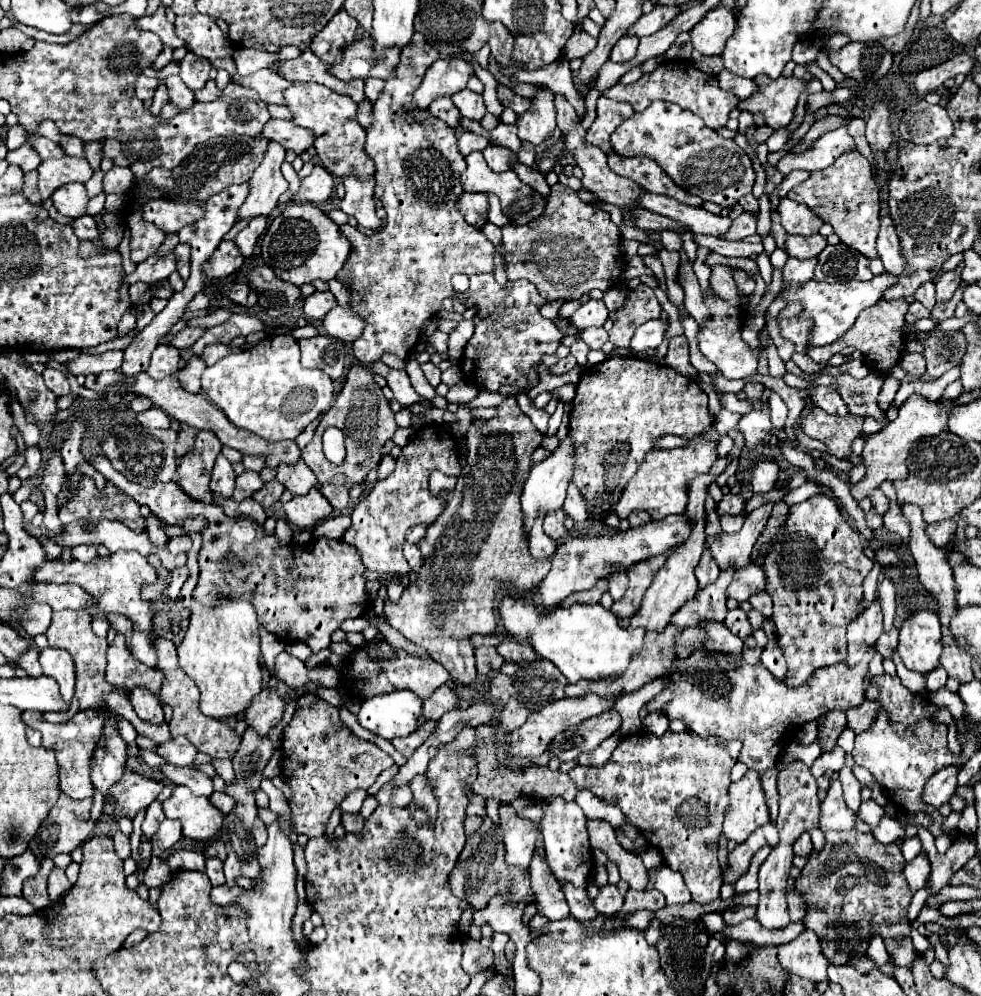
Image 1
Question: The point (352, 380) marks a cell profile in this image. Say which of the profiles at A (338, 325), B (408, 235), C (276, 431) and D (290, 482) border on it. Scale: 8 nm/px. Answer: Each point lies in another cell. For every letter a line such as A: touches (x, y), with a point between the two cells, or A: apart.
A: apart
B: touches (360, 364)
C: touches (324, 412)
D: touches (310, 469)

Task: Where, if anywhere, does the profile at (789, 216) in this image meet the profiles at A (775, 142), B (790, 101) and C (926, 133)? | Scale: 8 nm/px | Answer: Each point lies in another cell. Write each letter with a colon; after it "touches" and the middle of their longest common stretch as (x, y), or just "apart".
A: apart
B: apart
C: apart

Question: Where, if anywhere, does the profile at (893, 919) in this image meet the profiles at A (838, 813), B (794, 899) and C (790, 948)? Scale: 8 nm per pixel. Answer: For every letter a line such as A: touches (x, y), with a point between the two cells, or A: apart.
A: touches (839, 830)
B: touches (804, 899)
C: touches (820, 944)

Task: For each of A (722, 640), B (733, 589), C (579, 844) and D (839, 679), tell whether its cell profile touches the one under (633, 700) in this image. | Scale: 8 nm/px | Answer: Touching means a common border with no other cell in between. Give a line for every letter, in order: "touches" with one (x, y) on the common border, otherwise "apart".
A: apart
B: apart
C: apart
D: touches (659, 692)

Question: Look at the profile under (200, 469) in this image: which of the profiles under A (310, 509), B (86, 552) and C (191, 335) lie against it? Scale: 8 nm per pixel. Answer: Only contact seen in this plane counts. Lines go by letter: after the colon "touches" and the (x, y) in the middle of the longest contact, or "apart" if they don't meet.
A: apart
B: apart
C: apart

